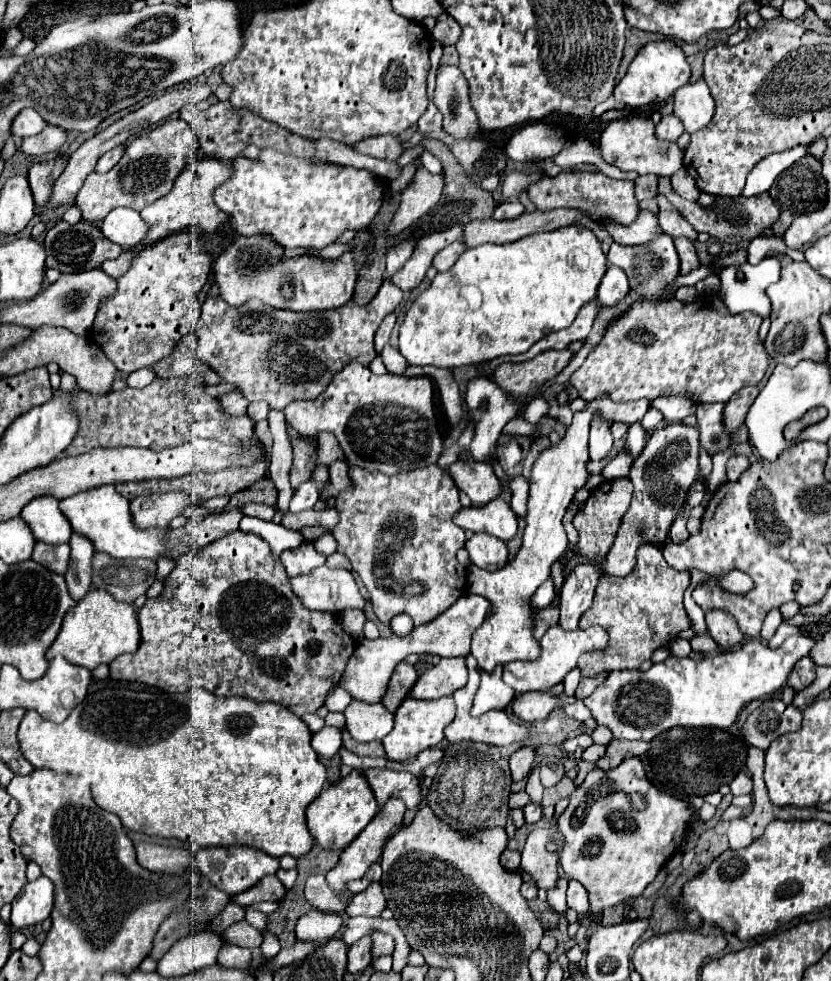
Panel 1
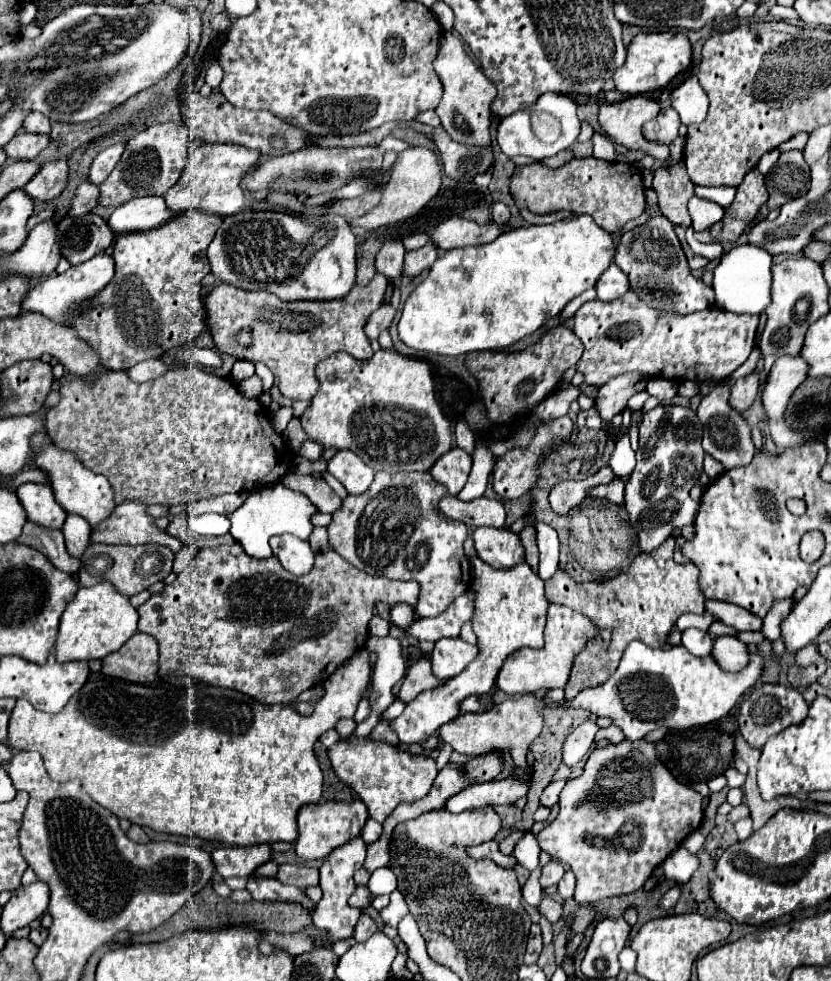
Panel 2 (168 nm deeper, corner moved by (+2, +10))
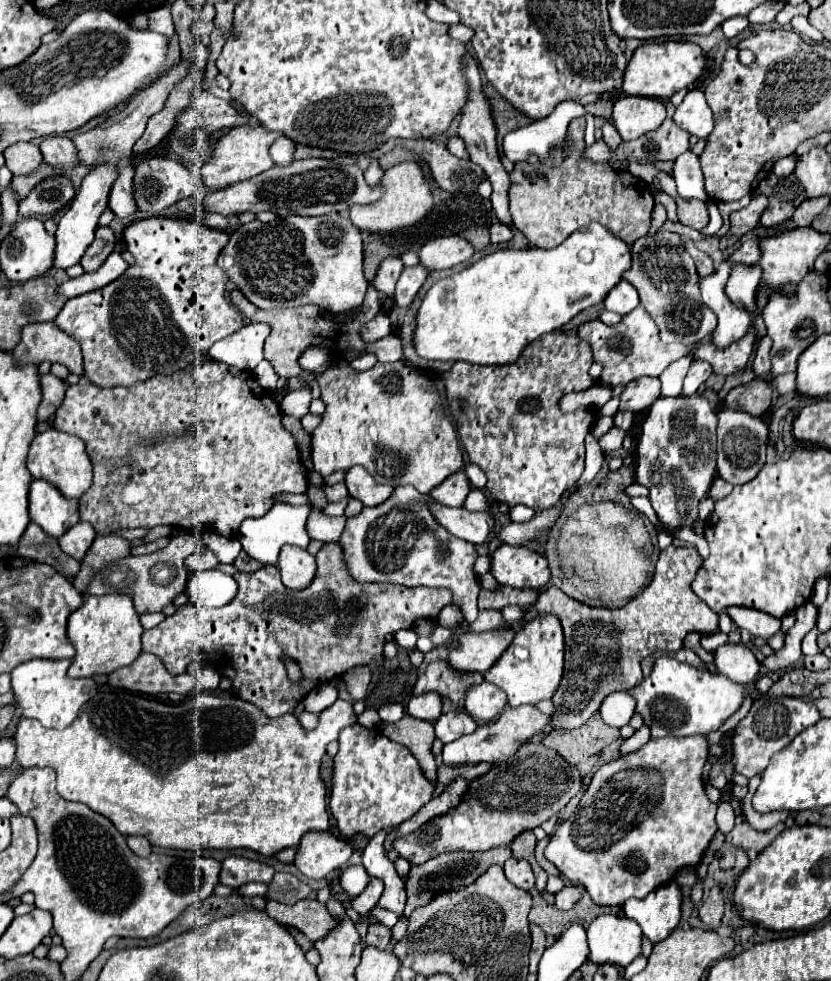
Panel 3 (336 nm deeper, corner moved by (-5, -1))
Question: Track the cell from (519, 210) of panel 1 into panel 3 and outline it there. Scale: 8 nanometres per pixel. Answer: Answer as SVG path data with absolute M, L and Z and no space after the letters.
M498 222L498 224L494 224L494 226L490 228L490 238L492 238L494 244L498 244L498 242L508 242L508 240L512 238L512 228L510 228L508 224Z

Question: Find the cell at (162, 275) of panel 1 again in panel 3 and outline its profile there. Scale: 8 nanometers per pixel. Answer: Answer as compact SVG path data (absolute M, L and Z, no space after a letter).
M144 218L126 228L124 242L126 250L134 256L134 264L106 288L66 302L54 320L62 332L82 346L84 376L92 384L108 388L130 386L158 374L174 374L200 354L208 354L212 344L244 326L242 314L224 298L228 278L216 266L216 258L228 242L228 232L208 228L198 220Z

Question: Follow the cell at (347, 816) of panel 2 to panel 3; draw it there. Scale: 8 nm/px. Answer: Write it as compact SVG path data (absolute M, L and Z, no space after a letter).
M310 830L300 840L294 866L308 878L326 878L340 870L350 860L352 852L352 844L334 836L330 830Z

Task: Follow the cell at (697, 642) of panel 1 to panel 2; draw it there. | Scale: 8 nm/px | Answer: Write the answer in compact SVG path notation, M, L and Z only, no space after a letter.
M745 631L745 633L739 633L737 637L747 645L759 645L765 641L765 635L761 631Z

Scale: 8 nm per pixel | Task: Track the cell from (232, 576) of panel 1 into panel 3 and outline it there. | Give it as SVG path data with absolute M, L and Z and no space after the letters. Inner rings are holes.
M336 542L326 544L318 554L318 572L314 582L298 592L284 588L280 570L276 566L262 566L258 572L236 572L234 580L238 592L232 602L220 608L198 608L188 602L176 610L176 614L164 618L158 626L144 630L144 652L156 654L170 674L184 674L186 666L202 660L216 664L216 670L232 682L232 692L258 706L266 716L278 718L296 708L296 704L320 682L330 682L342 676L354 666L374 668L374 658L382 656L386 638L400 629L410 629L416 618L436 618L444 606L450 604L450 590L436 588L406 588L396 584L360 584L348 576L342 562L342 548ZM284 658L294 660L300 666L302 680L292 682L286 676Z

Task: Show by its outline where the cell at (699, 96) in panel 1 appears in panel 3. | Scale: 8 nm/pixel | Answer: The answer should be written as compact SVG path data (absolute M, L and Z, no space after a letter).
M694 88L684 96L682 104L676 108L674 122L682 130L686 130L698 138L706 138L712 132L714 116L712 116L712 110L706 104L704 92L700 88Z

